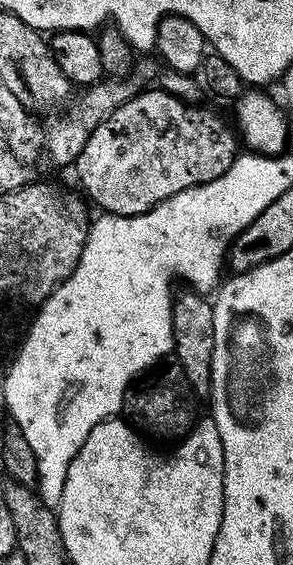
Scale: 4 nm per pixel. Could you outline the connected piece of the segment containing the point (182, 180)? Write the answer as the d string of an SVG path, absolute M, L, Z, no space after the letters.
M146 88L141 93L130 98L126 103L120 104L97 128L88 136L87 143L84 144L83 151L72 165L72 170L78 173L78 182L82 185L82 190L95 202L99 207L99 211L107 214L119 214L120 216L136 216L148 212L152 208L159 206L164 200L168 200L172 196L176 196L180 192L184 192L193 186L203 186L212 180L216 180L220 176L224 176L224 172L228 172L228 168L232 168L234 159L240 153L240 138L236 133L235 127L229 122L226 123L220 115L214 110L205 110L201 104L191 104L189 101L183 101L176 95L170 95L169 92L161 88Z

